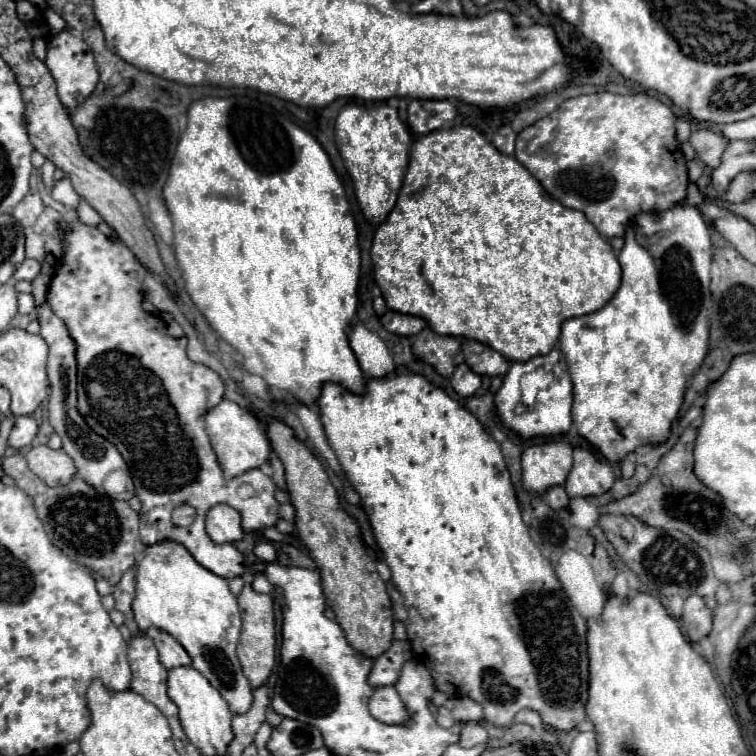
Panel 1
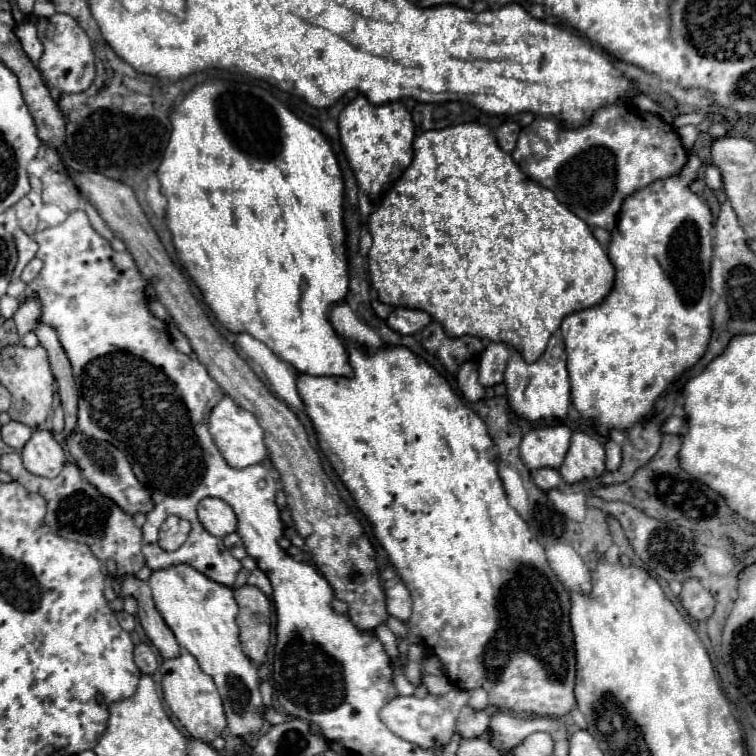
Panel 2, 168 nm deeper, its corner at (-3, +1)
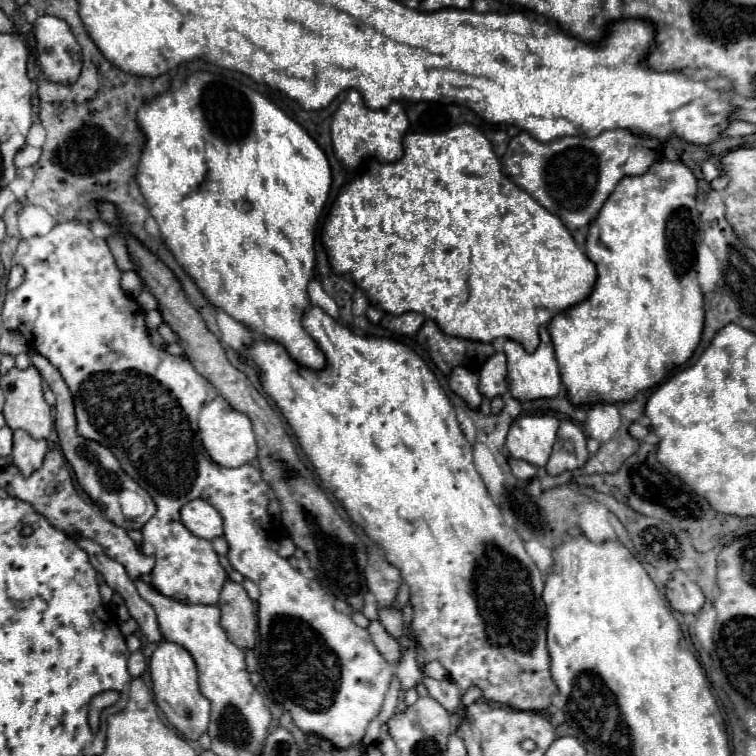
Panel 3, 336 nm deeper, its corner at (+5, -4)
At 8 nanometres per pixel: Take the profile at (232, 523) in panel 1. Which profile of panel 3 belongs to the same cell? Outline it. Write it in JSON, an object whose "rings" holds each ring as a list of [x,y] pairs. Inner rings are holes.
{"rings":[[[194,499],[186,503],[180,511],[184,527],[202,539],[216,539],[222,537],[222,517],[220,513],[204,499]]]}

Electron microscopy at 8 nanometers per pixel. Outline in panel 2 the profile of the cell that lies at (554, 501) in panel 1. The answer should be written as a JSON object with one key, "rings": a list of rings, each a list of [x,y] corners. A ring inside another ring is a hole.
{"rings":[[[538,468],[538,470],[532,470],[532,480],[536,482],[538,488],[542,488],[546,492],[546,490],[552,490],[558,486],[560,474],[556,468]]]}

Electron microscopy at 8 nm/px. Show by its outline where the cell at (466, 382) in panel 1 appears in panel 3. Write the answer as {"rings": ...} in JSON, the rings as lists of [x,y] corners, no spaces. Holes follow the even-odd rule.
{"rings":[[[458,367],[458,369],[452,369],[448,379],[450,379],[450,389],[458,397],[462,397],[470,409],[478,409],[480,407],[482,395],[478,393],[478,373]]]}

